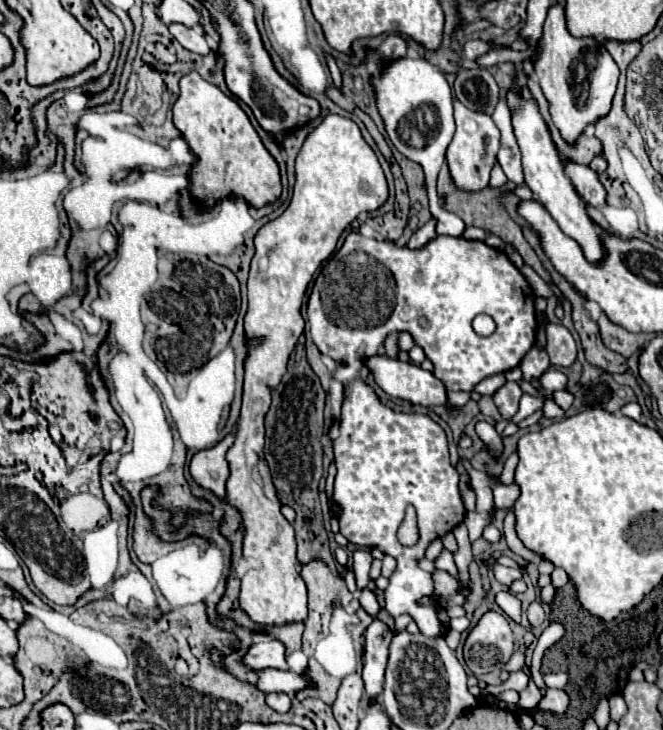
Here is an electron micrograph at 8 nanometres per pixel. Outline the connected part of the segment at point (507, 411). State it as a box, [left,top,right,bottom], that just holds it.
[493,382,523,418]

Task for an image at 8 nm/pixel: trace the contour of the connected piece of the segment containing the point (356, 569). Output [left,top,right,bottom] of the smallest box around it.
[353,550,373,590]

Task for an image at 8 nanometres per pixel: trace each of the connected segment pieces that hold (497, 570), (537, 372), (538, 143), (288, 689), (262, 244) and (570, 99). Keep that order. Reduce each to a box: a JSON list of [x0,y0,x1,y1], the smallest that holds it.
[[493,562,523,586],[519,345,549,382],[507,88,601,262],[257,670,313,696],[227,114,389,626],[477,2,619,146]]

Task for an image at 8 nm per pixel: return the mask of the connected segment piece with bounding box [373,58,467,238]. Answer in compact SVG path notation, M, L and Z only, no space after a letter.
M401 58L387 64L383 72L377 72L373 76L373 88L377 94L377 108L385 120L391 142L403 156L413 158L423 168L430 212L439 216L439 234L461 238L467 226L457 216L453 216L453 213L439 208L436 190L437 172L455 130L453 94L445 76L439 72L437 66L429 64L423 58Z

